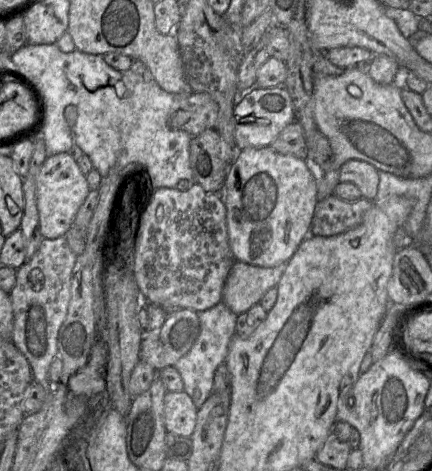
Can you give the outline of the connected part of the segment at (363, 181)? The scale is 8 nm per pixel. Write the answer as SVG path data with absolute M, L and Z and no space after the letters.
M350 159L339 170L339 182L351 182L362 193L362 198L375 200L379 185L379 171L368 162Z

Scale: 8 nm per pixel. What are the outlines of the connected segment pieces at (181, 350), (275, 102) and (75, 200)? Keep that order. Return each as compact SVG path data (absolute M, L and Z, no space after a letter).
M186 308L170 311L160 328L144 331L140 360L157 371L174 366L190 351L199 333L199 312Z
M283 85L272 88L253 87L241 95L239 92L234 116L234 138L237 151L270 146L289 124L295 122L292 99Z
M69 153L47 156L36 178L36 201L42 237L55 239L65 236L89 192L86 175L81 172L77 161Z

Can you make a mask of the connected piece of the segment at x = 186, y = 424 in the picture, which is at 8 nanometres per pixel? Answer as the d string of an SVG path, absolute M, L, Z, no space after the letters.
M183 390L168 392L164 397L164 424L168 432L191 437L197 422L198 409Z

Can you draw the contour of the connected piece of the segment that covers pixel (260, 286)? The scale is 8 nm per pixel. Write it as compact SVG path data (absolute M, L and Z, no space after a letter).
M235 261L222 291L222 302L237 316L248 311L268 290L277 287L286 265L260 267Z

